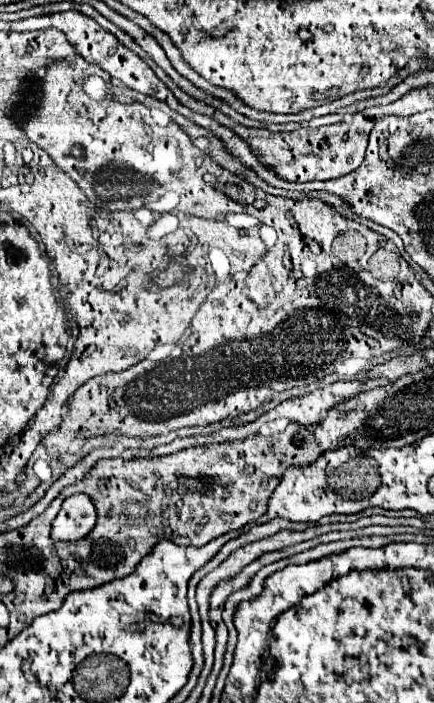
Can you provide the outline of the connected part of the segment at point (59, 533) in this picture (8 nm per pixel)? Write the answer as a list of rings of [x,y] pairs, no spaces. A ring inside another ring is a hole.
[[[72,495],[64,501],[52,521],[50,537],[54,541],[80,541],[96,525],[96,507],[88,495]]]

